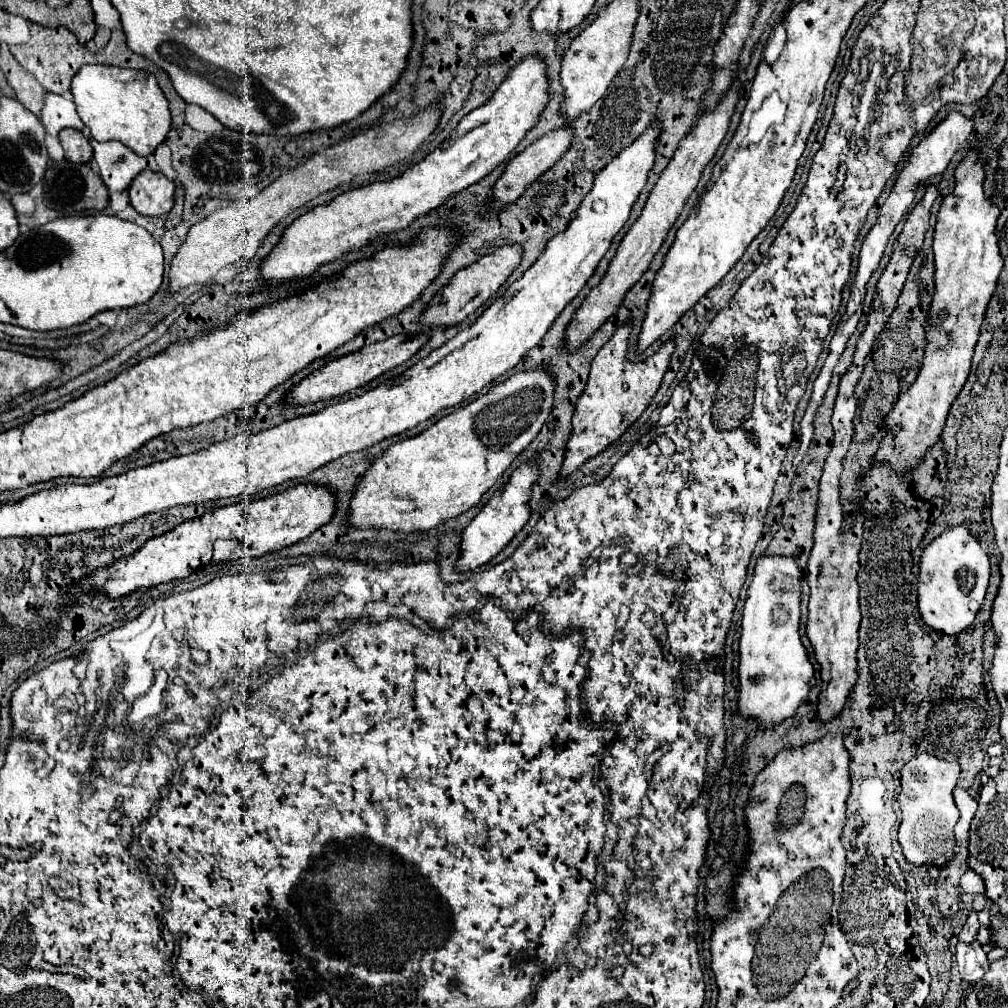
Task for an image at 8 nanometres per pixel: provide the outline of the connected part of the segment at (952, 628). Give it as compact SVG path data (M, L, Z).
M951 527L933 539L919 563L917 603L921 621L937 633L957 635L967 629L983 603L989 583L989 557L965 527Z

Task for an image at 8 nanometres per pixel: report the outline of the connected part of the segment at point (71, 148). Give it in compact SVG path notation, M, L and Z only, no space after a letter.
M63 129L59 133L59 141L65 149L65 159L71 163L89 163L93 157L93 147L89 139L75 129Z

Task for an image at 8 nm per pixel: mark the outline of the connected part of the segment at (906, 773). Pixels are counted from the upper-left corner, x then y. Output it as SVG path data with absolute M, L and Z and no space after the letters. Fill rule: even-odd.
M917 755L901 769L899 807L903 813L899 825L899 843L911 865L943 867L953 859L953 827L959 821L959 809L953 801L953 789L959 779L959 765L941 761L933 755Z

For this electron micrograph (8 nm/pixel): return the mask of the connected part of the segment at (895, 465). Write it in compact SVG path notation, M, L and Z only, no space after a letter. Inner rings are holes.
M971 149L955 169L955 189L941 203L937 225L933 233L935 255L935 297L929 311L927 325L927 351L923 367L907 393L899 397L893 411L885 419L885 435L879 451L873 455L873 465L889 463L891 469L905 477L925 453L937 443L951 403L963 389L971 357L979 339L979 327L985 317L987 303L995 293L1003 259L995 235L999 207L993 205L983 193L983 159L977 149Z

